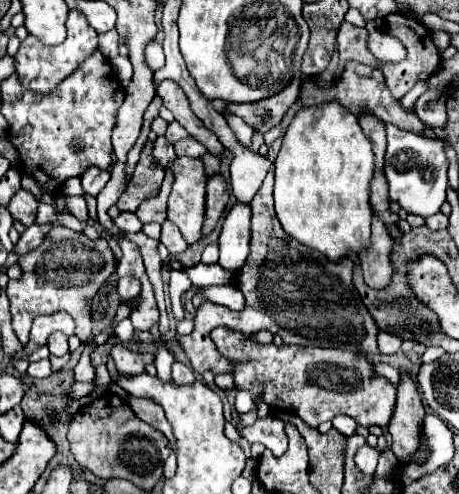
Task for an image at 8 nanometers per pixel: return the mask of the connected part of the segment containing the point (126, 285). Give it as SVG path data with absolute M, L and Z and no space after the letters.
M121 277L119 279L119 297L121 299L135 299L141 293L141 281L135 277Z

